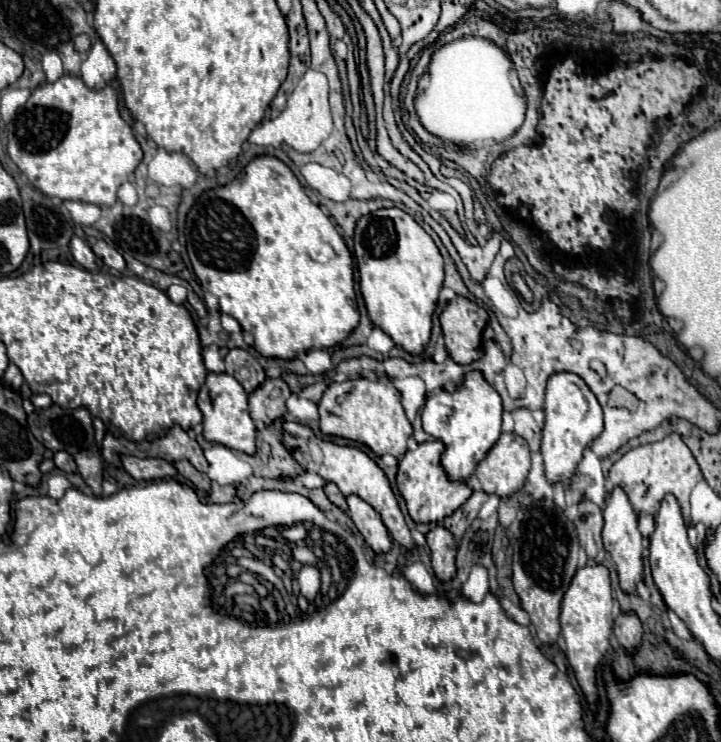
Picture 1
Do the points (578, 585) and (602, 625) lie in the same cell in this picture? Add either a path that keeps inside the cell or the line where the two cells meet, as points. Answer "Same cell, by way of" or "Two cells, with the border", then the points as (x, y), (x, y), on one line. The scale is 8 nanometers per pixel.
Same cell, by way of (589, 610)

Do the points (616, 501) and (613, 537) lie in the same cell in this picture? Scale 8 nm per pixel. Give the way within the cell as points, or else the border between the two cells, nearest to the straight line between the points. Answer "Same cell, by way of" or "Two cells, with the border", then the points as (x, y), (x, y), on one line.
Same cell, by way of (618, 532)

